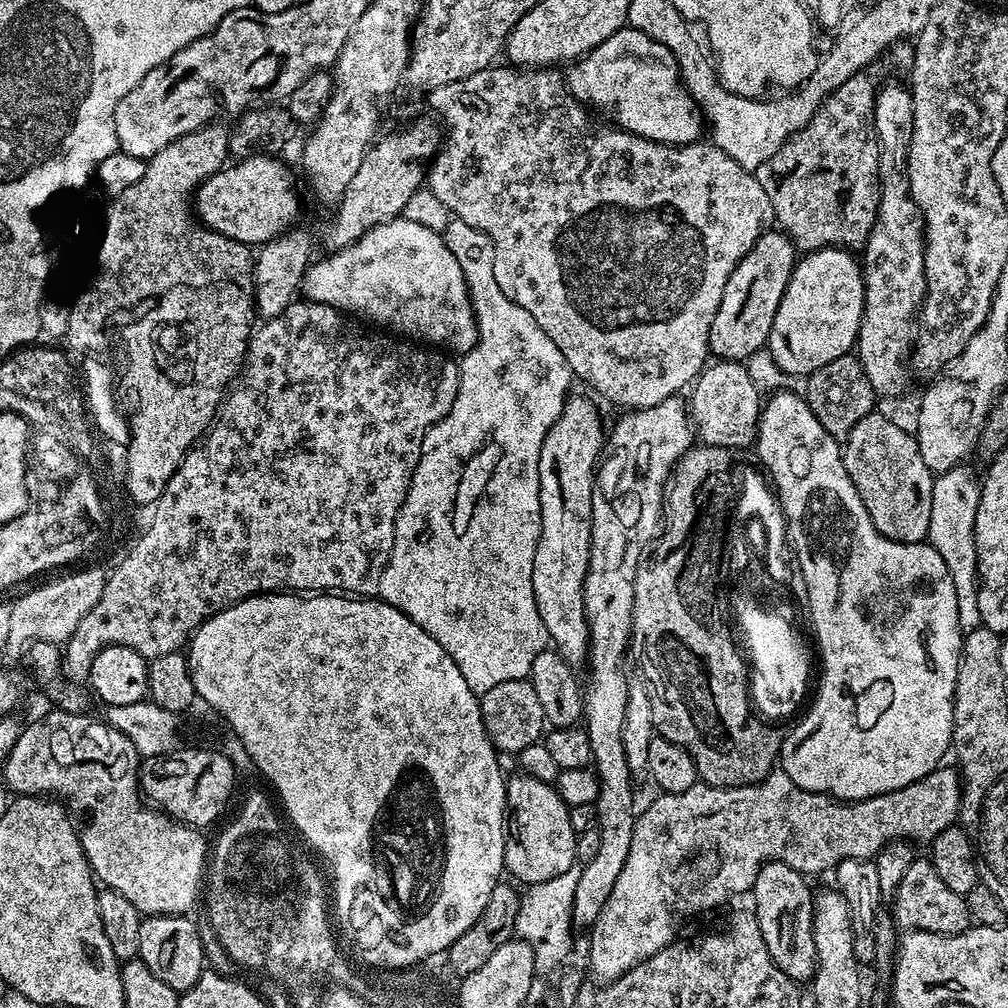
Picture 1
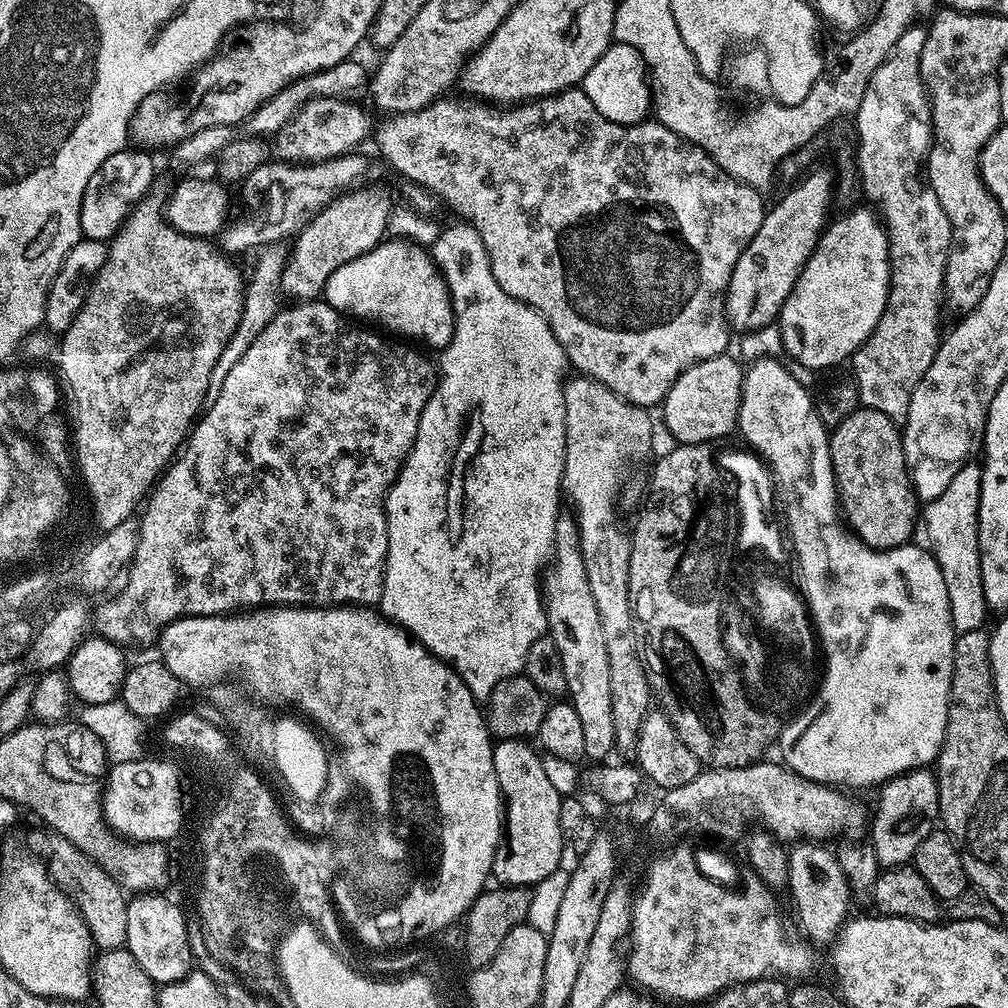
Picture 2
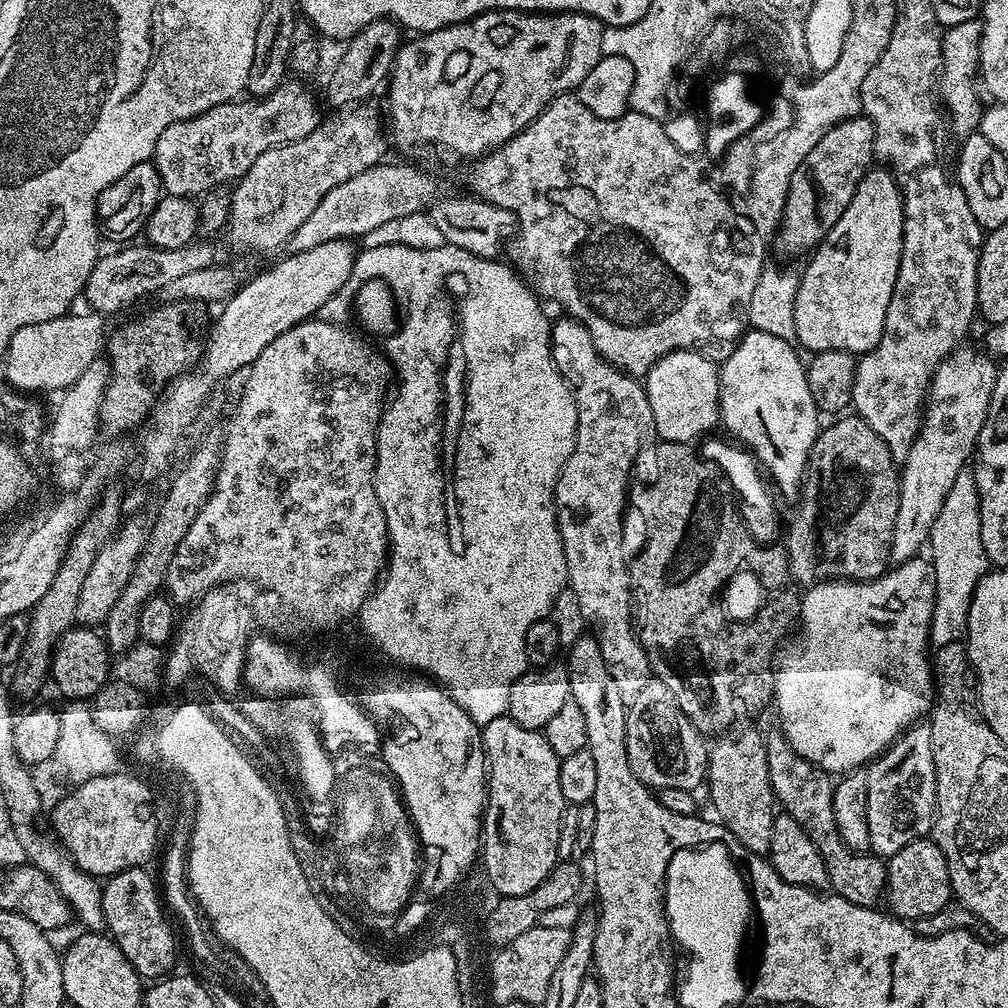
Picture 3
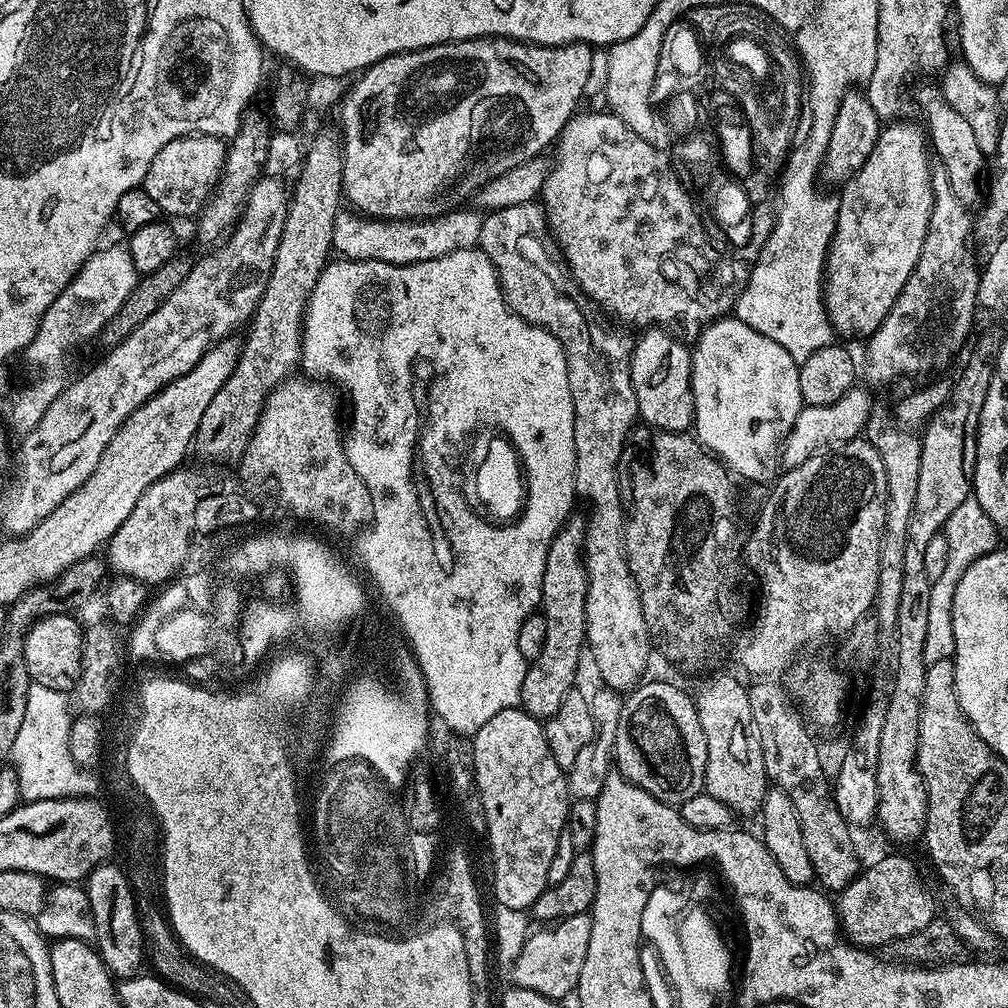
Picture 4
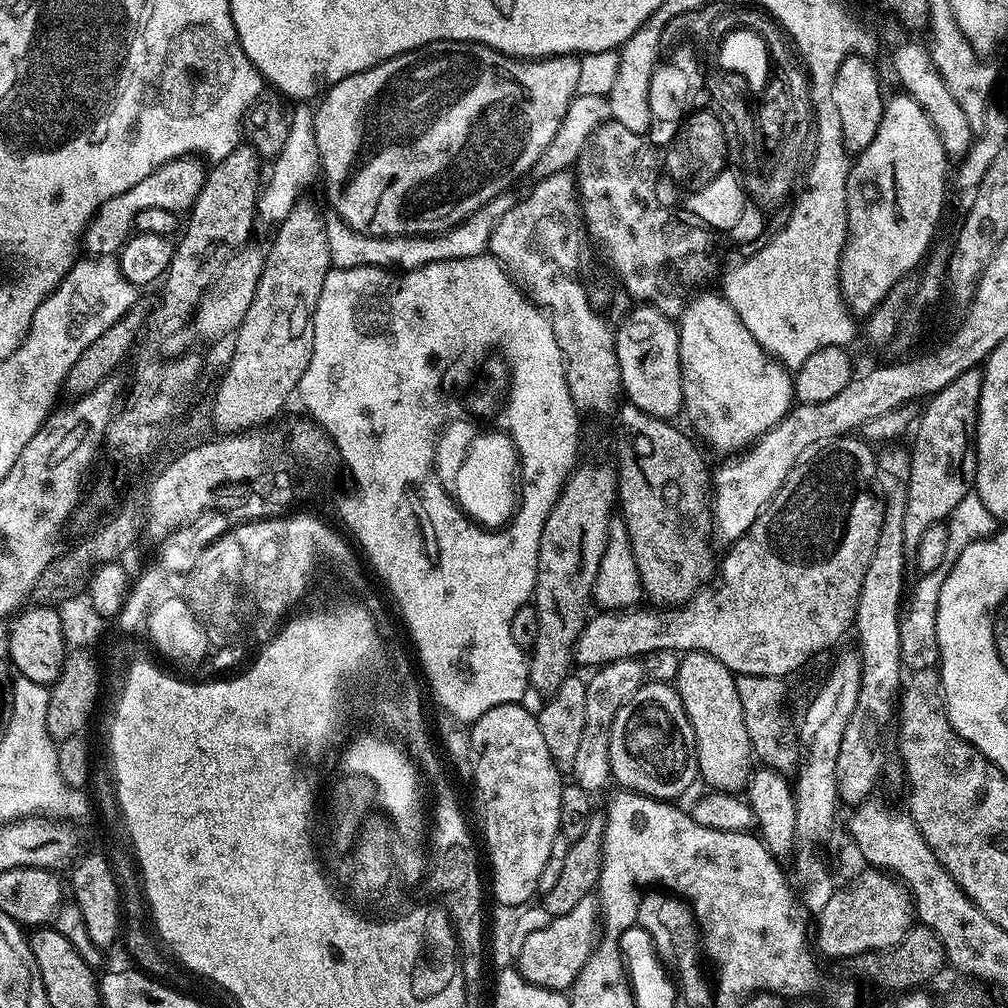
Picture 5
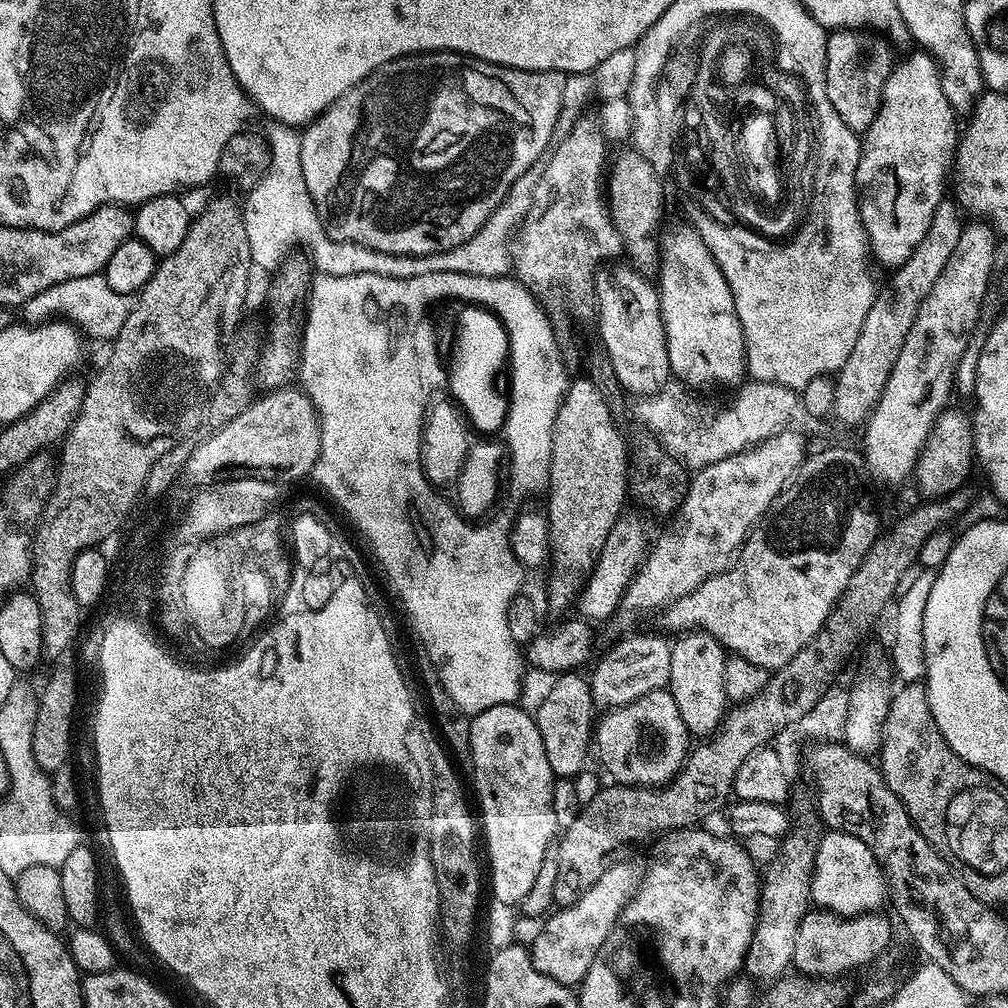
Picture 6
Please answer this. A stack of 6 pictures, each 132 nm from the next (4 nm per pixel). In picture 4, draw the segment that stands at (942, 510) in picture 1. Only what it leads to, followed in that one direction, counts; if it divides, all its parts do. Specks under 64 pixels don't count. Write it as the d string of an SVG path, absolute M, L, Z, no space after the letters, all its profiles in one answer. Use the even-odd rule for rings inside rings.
M970 495L966 498L966 502L962 502L962 506L954 509L954 514L950 514L950 518L945 522L942 544L943 540L944 565L941 566L940 573L938 571L935 573L930 590L930 611L924 647L924 660L928 665L943 660L952 660L955 657L954 590L958 590L958 582L962 582L962 574L966 574L966 570L970 570L970 566L978 562L978 558L996 551L1002 537L996 531L990 514L982 510L975 495Z

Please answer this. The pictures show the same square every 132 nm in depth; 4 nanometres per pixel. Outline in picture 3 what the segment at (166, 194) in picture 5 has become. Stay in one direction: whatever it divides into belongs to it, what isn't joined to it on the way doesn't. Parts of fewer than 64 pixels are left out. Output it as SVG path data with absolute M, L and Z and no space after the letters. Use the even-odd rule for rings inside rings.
M292 78L268 96L219 104L194 118L166 126L156 140L154 153L163 191L169 196L205 196L220 184L239 181L254 160L272 147L306 138L315 130L318 117L316 96L304 84L307 83Z

